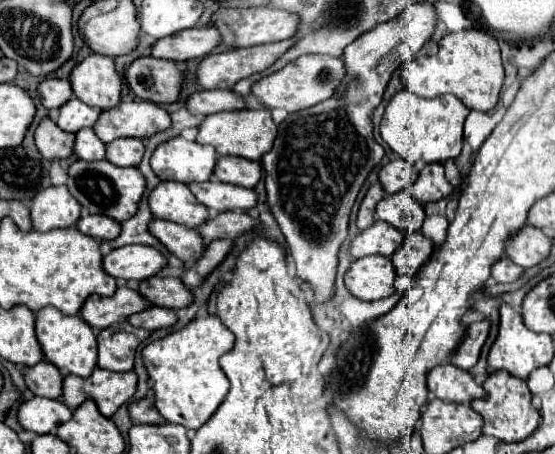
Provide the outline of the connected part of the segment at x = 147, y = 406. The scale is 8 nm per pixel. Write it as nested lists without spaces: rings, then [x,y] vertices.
[[[147,395],[135,403],[129,405],[129,415],[133,419],[133,423],[147,423],[147,425],[157,425],[157,423],[165,423],[165,419],[159,415],[157,407],[155,407],[155,397]]]

